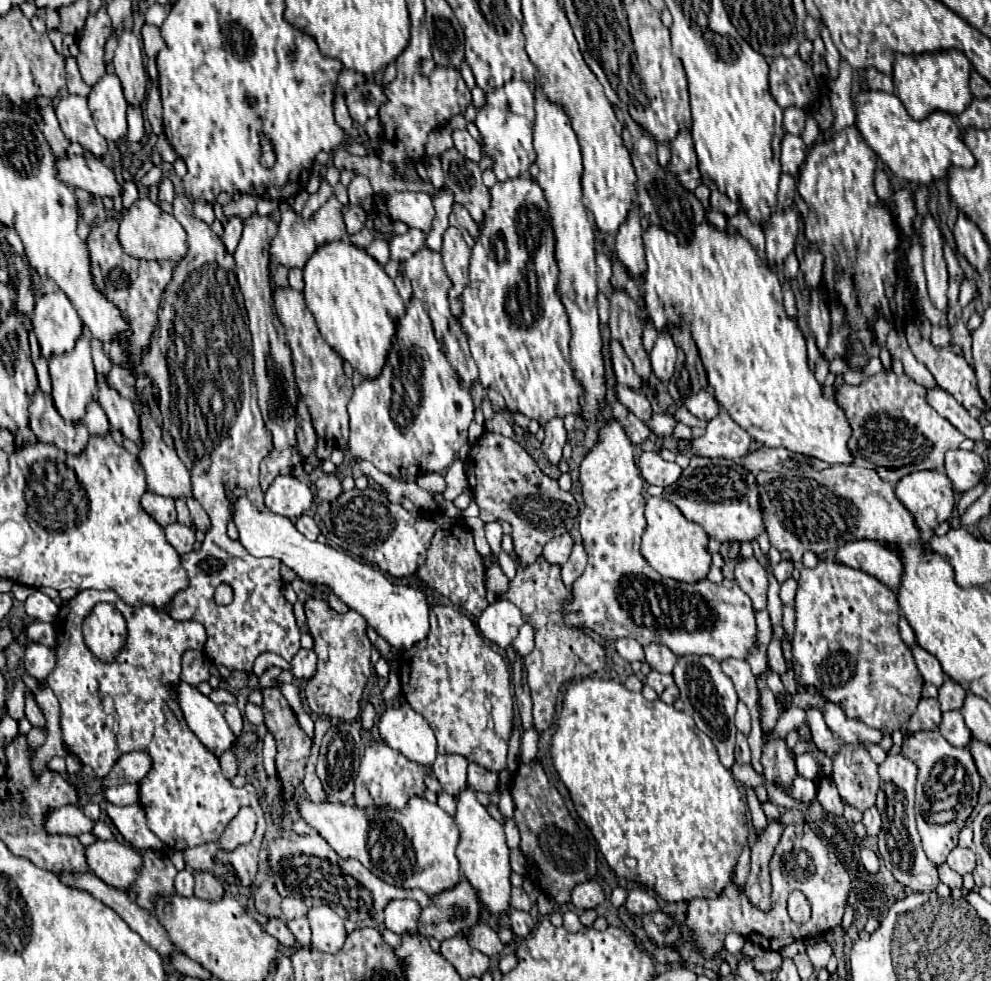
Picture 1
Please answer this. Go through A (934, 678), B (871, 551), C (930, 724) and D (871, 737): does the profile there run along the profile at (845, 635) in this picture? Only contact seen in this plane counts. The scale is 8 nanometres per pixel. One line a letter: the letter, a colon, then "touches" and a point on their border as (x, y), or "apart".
A: touches (917, 665)
B: touches (867, 574)
C: touches (911, 715)
D: touches (856, 717)

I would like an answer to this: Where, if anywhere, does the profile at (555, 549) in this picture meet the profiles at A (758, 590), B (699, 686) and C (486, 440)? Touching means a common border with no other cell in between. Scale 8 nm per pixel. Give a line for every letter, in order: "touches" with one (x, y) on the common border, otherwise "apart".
A: apart
B: apart
C: touches (551, 539)

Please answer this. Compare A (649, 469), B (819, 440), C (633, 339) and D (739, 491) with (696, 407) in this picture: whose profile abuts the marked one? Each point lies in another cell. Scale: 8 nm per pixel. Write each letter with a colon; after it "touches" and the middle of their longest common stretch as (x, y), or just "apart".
A: apart
B: touches (715, 397)
C: apart
D: apart

